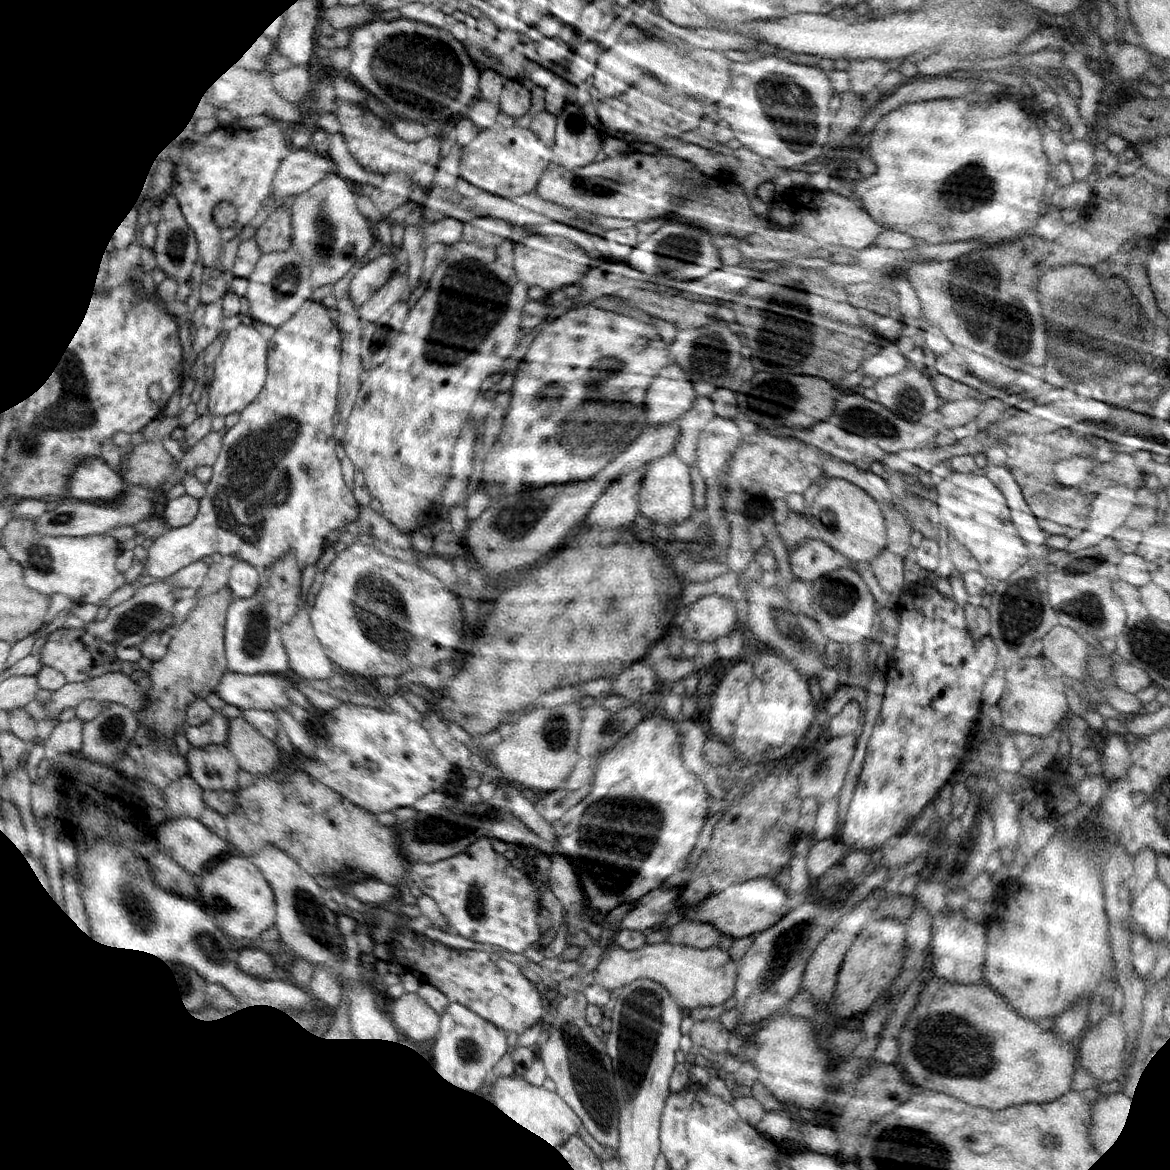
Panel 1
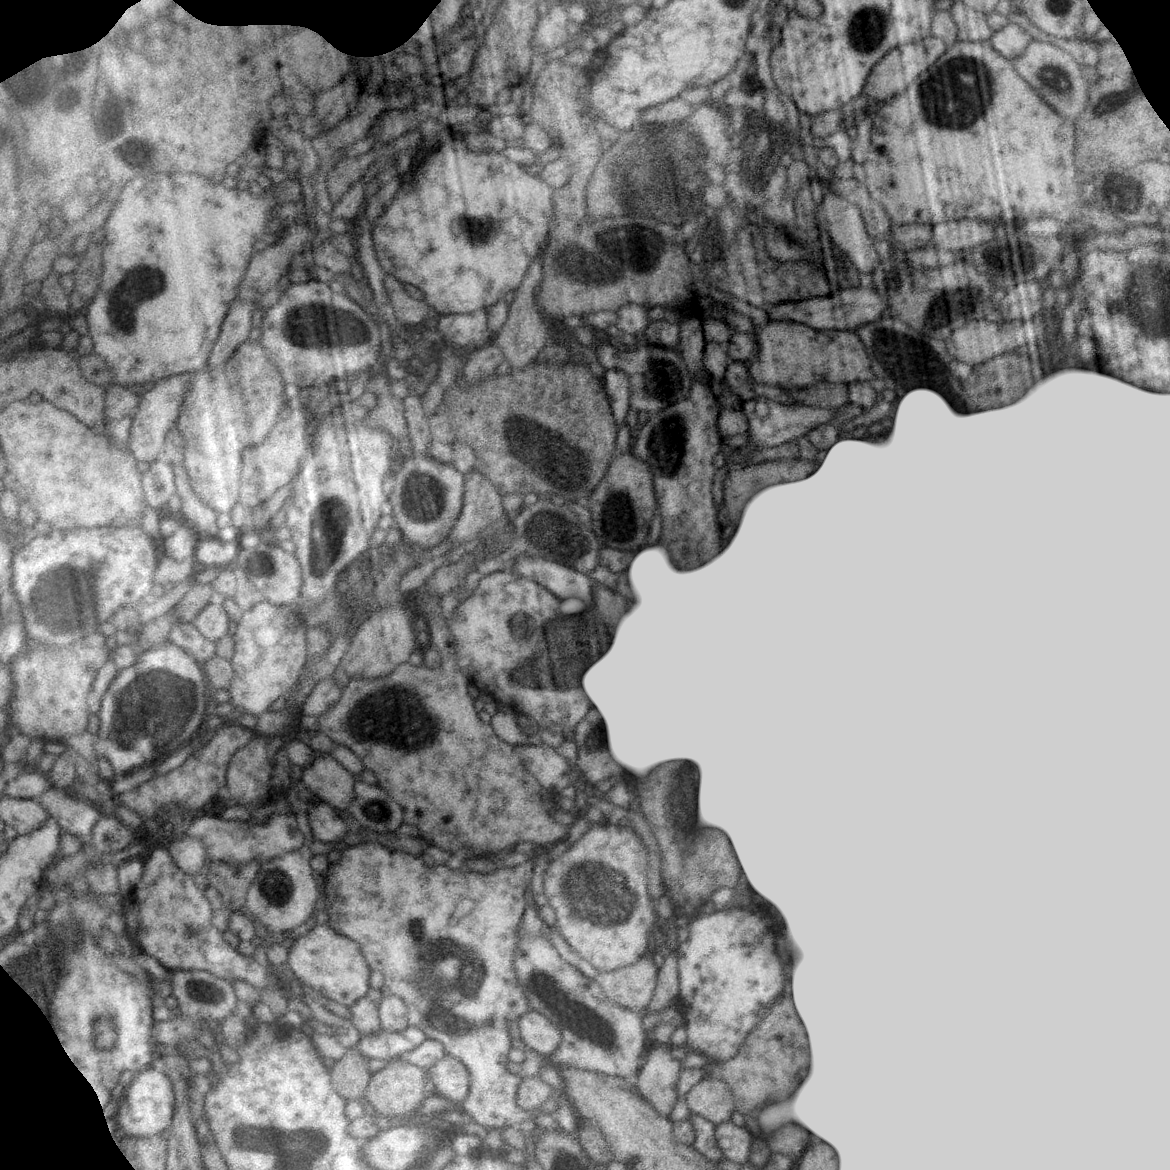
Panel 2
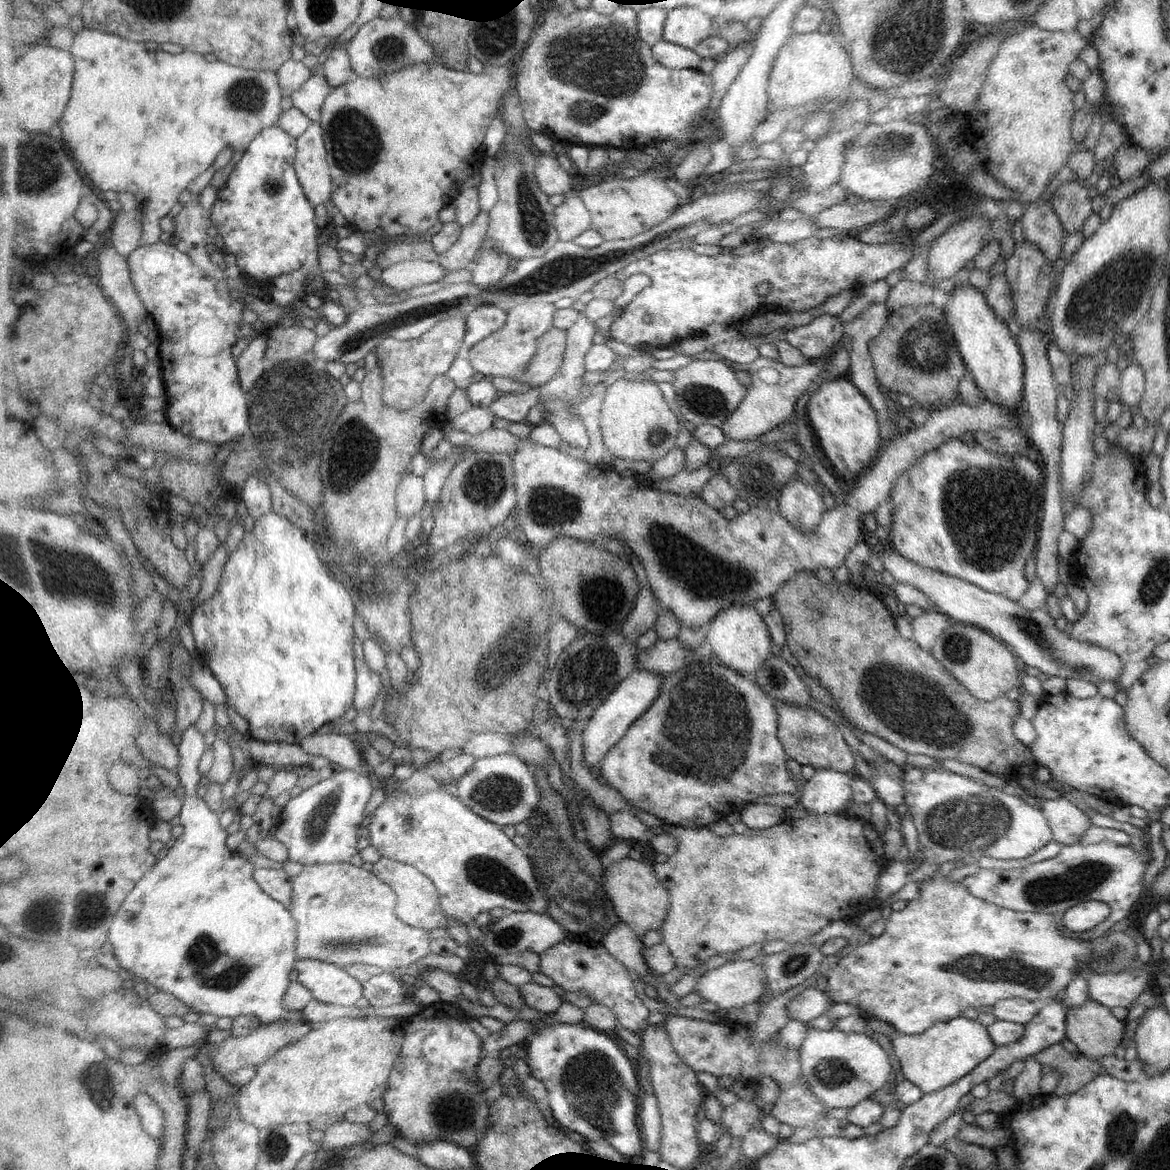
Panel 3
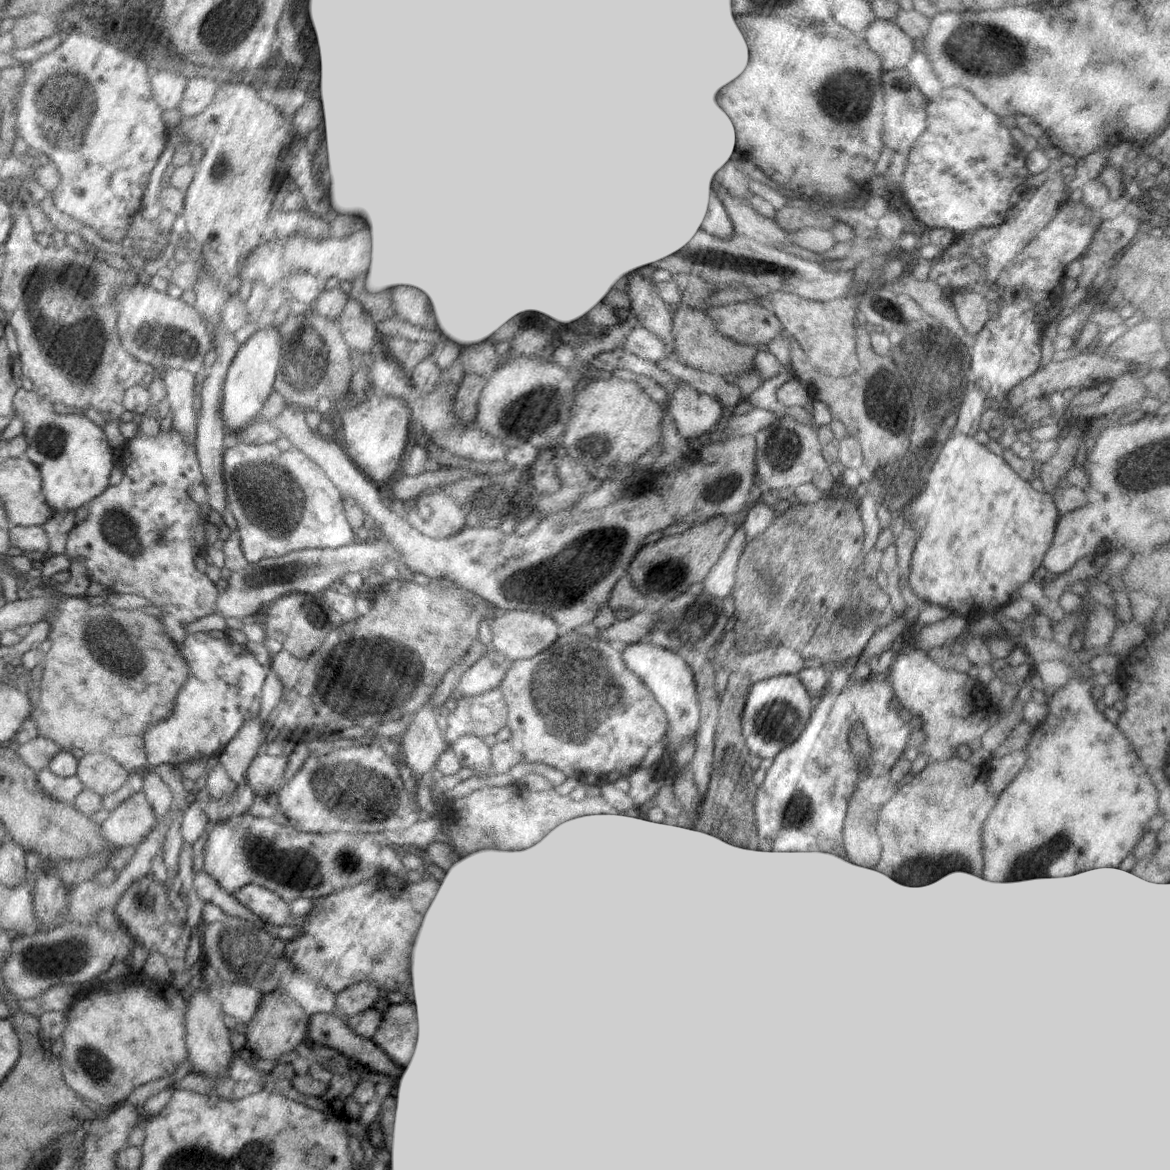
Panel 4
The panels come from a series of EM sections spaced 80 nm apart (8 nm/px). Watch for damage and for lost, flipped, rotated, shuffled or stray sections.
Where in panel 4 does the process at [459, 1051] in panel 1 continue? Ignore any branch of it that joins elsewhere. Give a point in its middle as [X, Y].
[16, 481]

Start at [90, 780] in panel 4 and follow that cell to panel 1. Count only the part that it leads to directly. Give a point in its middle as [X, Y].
[252, 748]

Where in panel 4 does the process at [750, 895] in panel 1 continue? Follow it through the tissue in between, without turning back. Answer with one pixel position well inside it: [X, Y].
[248, 383]

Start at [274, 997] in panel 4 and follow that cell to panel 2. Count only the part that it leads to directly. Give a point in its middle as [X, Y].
[396, 1089]

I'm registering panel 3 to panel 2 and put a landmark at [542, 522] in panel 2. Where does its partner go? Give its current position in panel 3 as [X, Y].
[571, 691]

